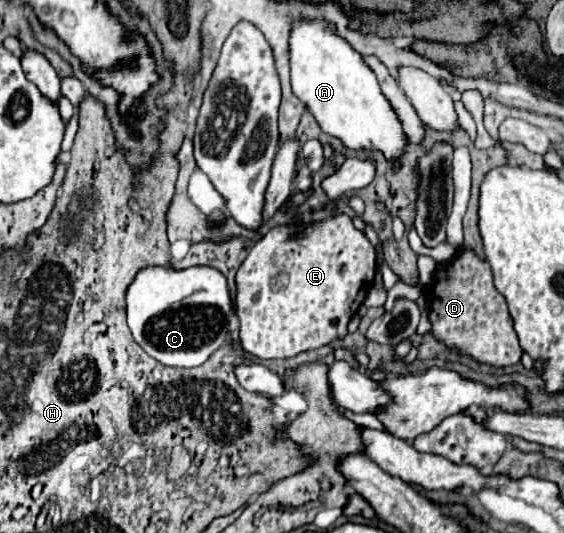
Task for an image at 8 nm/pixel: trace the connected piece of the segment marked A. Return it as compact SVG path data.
M297 21L291 31L291 85L293 93L307 105L319 127L337 137L353 151L381 151L393 169L401 167L401 157L409 145L403 123L389 99L383 95L373 69L351 45L333 33L323 21Z

